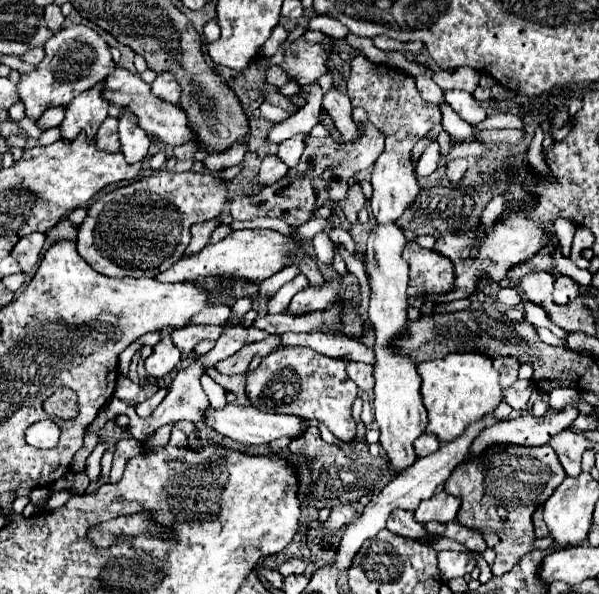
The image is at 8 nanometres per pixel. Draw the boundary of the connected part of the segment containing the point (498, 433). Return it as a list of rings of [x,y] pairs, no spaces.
[[[570,405],[570,407],[562,409],[562,411],[552,409],[552,413],[546,415],[546,417],[520,415],[520,417],[512,417],[512,419],[500,421],[500,423],[488,427],[488,429],[482,429],[482,433],[480,433],[480,435],[474,439],[474,443],[470,445],[470,451],[468,451],[468,457],[466,457],[466,459],[482,457],[492,445],[524,445],[524,447],[540,447],[540,445],[546,445],[552,435],[556,435],[556,433],[568,429],[578,415],[580,415],[578,405]]]

